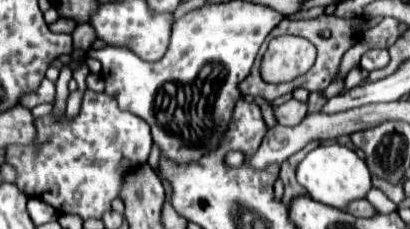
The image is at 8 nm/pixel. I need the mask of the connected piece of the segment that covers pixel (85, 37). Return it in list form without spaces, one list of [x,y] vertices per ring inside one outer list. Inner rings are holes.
[[[77,24],[77,28],[73,30],[71,36],[73,36],[73,48],[89,50],[95,40],[95,30],[89,24]]]

